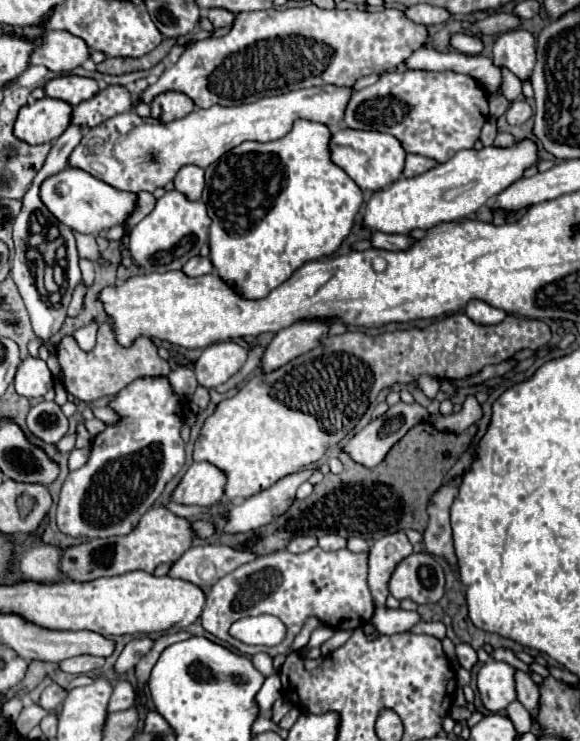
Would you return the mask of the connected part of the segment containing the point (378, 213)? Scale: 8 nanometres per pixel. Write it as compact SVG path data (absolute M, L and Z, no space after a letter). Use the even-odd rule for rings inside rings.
M523 140L511 148L487 146L479 152L459 150L451 160L419 176L399 178L391 186L375 192L365 204L363 228L383 234L411 234L417 228L429 230L437 222L457 222L477 212L511 182L519 180L531 164L537 164L537 148L531 140Z

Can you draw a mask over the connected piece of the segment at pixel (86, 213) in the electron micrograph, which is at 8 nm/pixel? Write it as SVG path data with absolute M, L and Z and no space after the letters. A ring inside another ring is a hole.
M65 168L63 172L47 178L41 184L41 200L59 222L81 234L99 234L113 226L125 224L137 208L137 194L121 192L79 168Z

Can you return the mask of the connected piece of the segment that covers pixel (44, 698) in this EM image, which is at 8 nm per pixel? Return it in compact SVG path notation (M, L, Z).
M53 682L51 686L47 686L47 688L43 690L39 704L41 704L41 708L45 708L45 710L55 710L57 706L63 704L65 698L67 698L67 690Z

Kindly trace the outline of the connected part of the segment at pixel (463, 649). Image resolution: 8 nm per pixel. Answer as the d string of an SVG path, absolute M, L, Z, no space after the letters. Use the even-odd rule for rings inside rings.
M461 642L461 644L457 644L457 662L465 668L465 670L471 670L475 664L477 664L477 652L475 652L475 648L471 648L469 644L465 644L465 642Z

